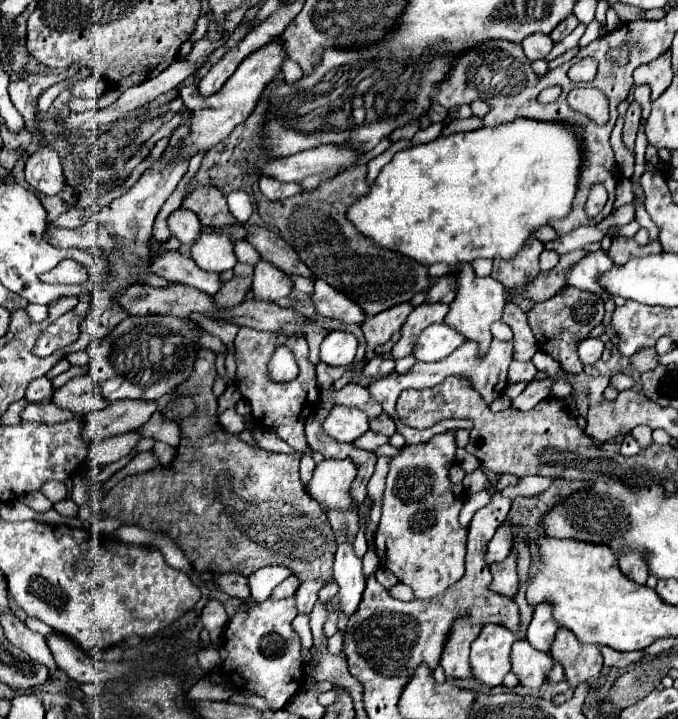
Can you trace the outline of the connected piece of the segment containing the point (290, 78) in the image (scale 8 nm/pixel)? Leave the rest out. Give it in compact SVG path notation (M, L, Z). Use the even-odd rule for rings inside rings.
M287 59L287 61L283 63L281 71L283 71L283 75L285 75L285 81L287 81L289 85L293 85L293 83L301 81L301 75L303 75L303 71L301 71L301 67L297 67L297 63L293 63L291 59Z

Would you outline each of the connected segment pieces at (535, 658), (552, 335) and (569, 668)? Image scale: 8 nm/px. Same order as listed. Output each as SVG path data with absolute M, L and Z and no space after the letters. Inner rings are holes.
M519 639L511 651L513 673L519 677L521 685L529 689L539 689L553 667L553 659L543 651L537 651L527 639Z
M563 287L557 295L553 295L547 301L541 301L537 305L533 305L527 311L527 319L529 325L533 329L533 335L539 343L539 349L553 355L559 363L561 369L567 373L581 373L583 365L577 357L577 341L589 337L591 329L601 325L603 321L603 299L597 297L591 291L581 291L577 287Z
M561 627L553 639L551 657L557 659L557 663L561 663L567 681L573 687L579 683L597 681L603 667L599 645L581 643L573 635L573 631L565 631L565 627Z

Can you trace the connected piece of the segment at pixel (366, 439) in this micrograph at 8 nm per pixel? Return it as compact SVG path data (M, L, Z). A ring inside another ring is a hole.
M371 429L365 433L365 435L361 435L359 439L355 439L353 441L353 445L355 447L359 447L359 449L367 449L367 451L375 451L377 447L381 447L381 445L385 445L389 439L385 437L385 435L377 435L377 433L373 433Z

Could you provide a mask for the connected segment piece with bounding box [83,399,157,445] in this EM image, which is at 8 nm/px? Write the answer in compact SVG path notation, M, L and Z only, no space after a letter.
M123 399L119 403L109 403L105 409L87 415L83 431L85 441L89 445L95 445L107 437L135 431L143 427L155 411L157 411L157 401Z

